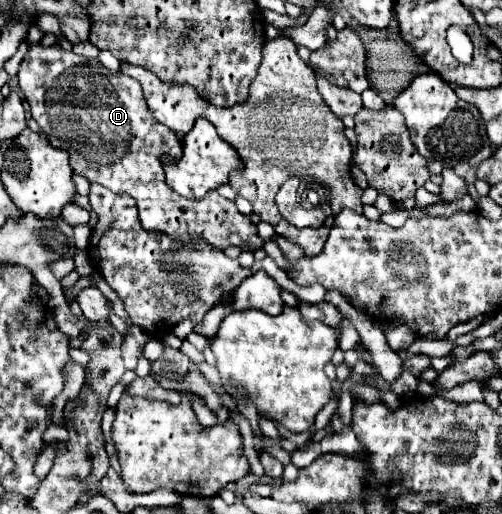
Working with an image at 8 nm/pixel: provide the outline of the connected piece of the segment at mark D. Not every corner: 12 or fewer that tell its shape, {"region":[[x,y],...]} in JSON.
{"region":[[31,46],[19,86],[75,174],[135,198],[141,226],[217,250],[255,224],[187,200],[160,158],[181,141],[137,80]]}

